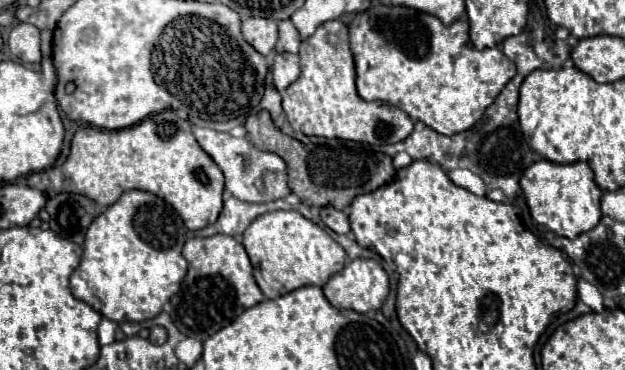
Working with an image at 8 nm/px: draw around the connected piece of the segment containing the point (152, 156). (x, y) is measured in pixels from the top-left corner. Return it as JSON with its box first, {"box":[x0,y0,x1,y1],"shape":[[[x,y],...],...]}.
{"box":[28,110,224,230],"shape":[[[164,110],[164,112],[152,114],[138,124],[124,128],[124,130],[100,130],[97,127],[86,127],[78,130],[72,138],[72,144],[70,144],[70,156],[62,164],[62,168],[52,168],[52,170],[32,174],[28,178],[28,184],[34,188],[40,188],[48,198],[52,198],[52,196],[66,190],[62,172],[72,178],[72,192],[88,196],[90,200],[94,200],[100,206],[114,204],[122,192],[132,190],[132,188],[156,194],[162,200],[166,200],[182,216],[184,224],[190,230],[200,230],[208,224],[214,224],[223,207],[224,174],[222,170],[200,148],[200,144],[196,142],[194,134],[190,130],[190,124],[186,120],[180,120],[174,114],[174,110]]]}

